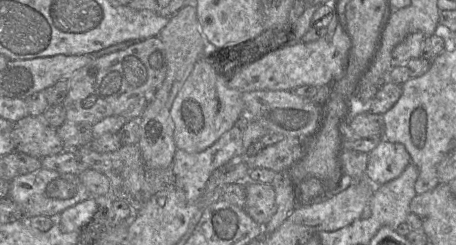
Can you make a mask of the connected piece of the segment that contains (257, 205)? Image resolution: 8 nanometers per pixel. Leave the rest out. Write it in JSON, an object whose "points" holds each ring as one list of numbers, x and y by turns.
{"points":[[246,180,246,201,243,210,261,226,266,225,275,212,275,190,271,184]]}

